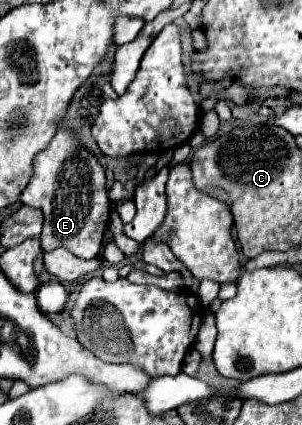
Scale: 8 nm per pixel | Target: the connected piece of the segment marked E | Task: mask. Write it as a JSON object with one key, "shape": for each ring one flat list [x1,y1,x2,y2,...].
{"shape":[[60,127,48,147,36,155,34,175,20,199,24,205,34,205,44,211,44,229,40,235,44,251,64,247,80,259,100,255,110,217,106,175,96,155,78,141,72,129]]}

